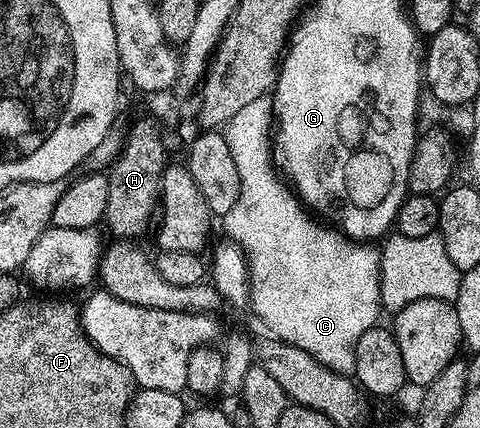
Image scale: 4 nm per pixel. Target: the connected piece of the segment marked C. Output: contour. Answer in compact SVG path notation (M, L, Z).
M266 97L245 104L237 116L228 120L225 133L229 152L237 164L237 173L241 175L241 196L237 196L237 204L233 204L231 211L222 215L221 222L227 229L226 237L238 243L246 254L251 279L250 309L255 309L256 316L275 333L272 335L278 341L309 352L309 356L333 372L351 376L355 372L357 340L380 321L380 251L373 250L369 244L354 244L342 233L319 230L315 223L307 220L308 215L289 192L287 195L284 183L273 169L273 142L269 137L272 124L273 106Z

